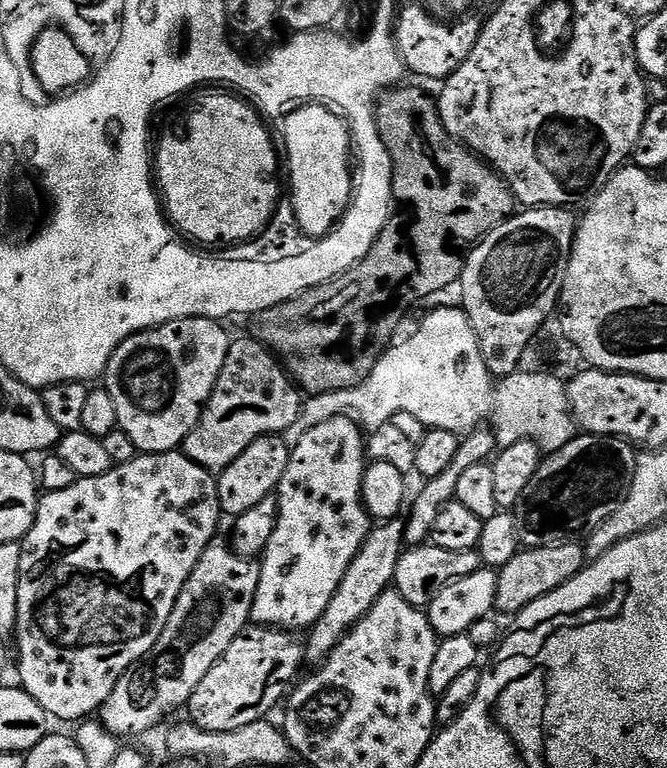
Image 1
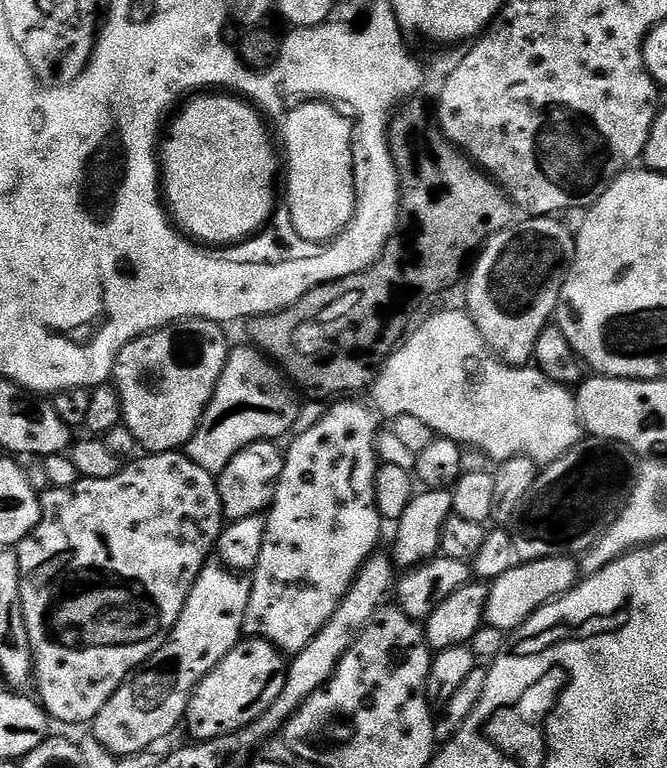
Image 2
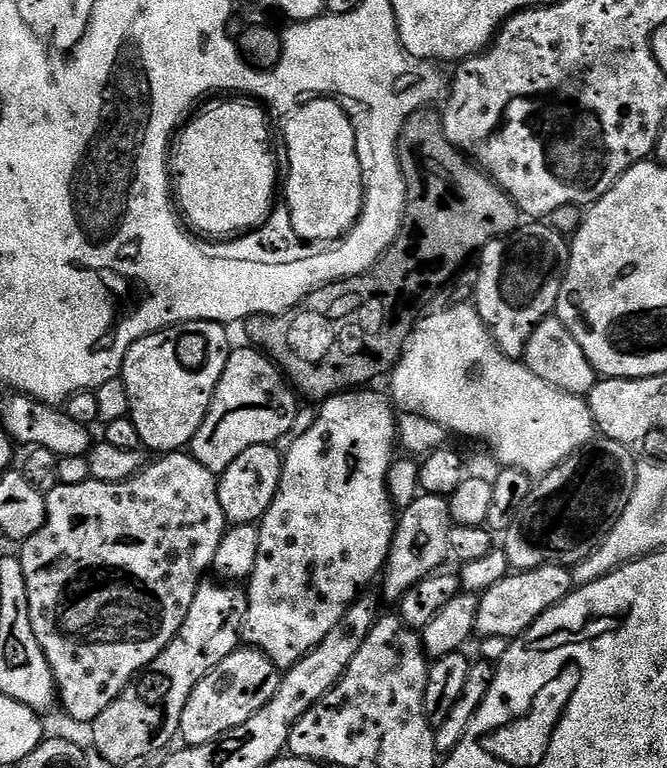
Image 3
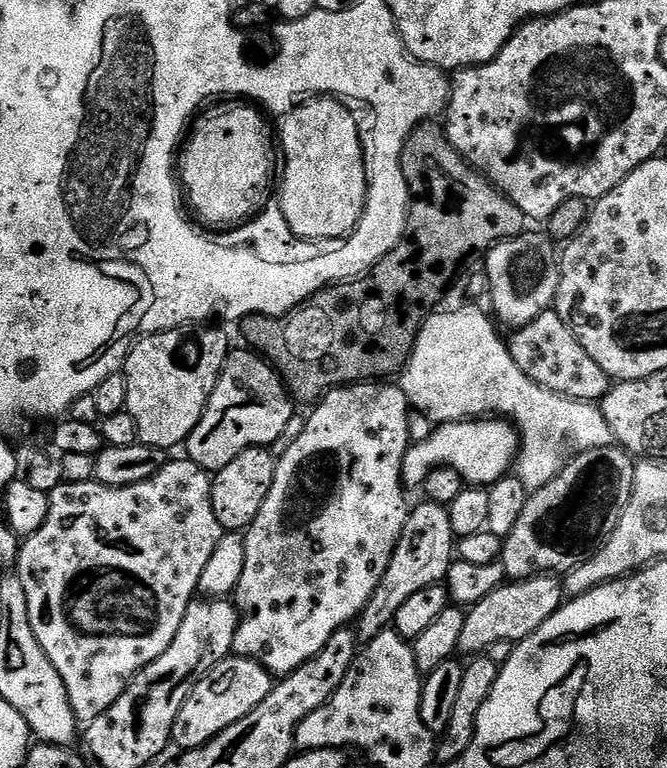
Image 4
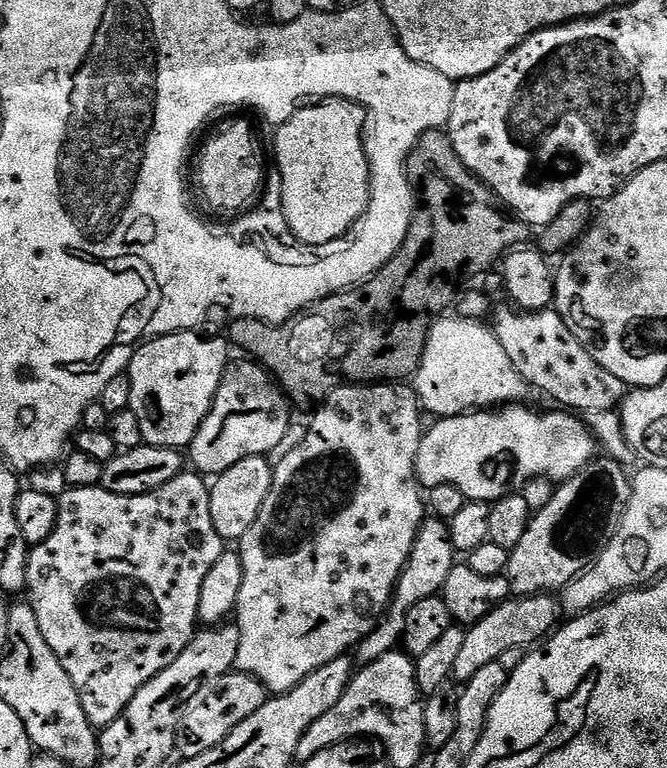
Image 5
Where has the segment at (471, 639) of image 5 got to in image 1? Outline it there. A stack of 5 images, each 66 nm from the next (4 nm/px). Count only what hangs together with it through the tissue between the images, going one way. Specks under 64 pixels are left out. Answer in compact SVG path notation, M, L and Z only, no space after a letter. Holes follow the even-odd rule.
M579 543L550 546L549 548L525 548L514 554L506 566L498 569L498 590L495 611L515 614L530 602L538 602L546 594L558 590L570 578L574 578L584 567L586 557Z

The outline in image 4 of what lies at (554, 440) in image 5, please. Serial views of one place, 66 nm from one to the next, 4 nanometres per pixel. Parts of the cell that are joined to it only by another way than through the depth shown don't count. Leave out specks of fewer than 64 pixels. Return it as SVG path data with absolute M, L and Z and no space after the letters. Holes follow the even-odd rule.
M503 418L460 420L457 424L442 424L433 429L425 440L420 440L417 444L415 441L404 456L400 478L405 489L419 489L435 468L452 469L468 486L491 486L509 475L510 469L515 465L518 433Z

